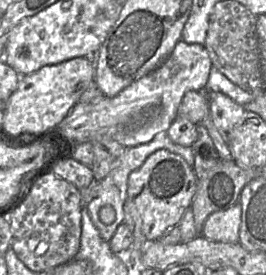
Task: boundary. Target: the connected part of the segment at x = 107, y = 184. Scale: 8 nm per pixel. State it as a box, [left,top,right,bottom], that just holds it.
[87,132,194,242]

